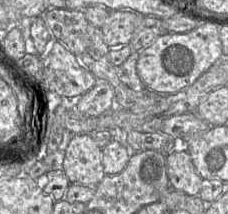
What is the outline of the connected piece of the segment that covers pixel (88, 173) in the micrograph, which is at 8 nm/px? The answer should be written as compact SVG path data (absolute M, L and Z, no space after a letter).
M92 134L74 135L65 151L62 170L71 184L96 187L106 175L102 149Z

